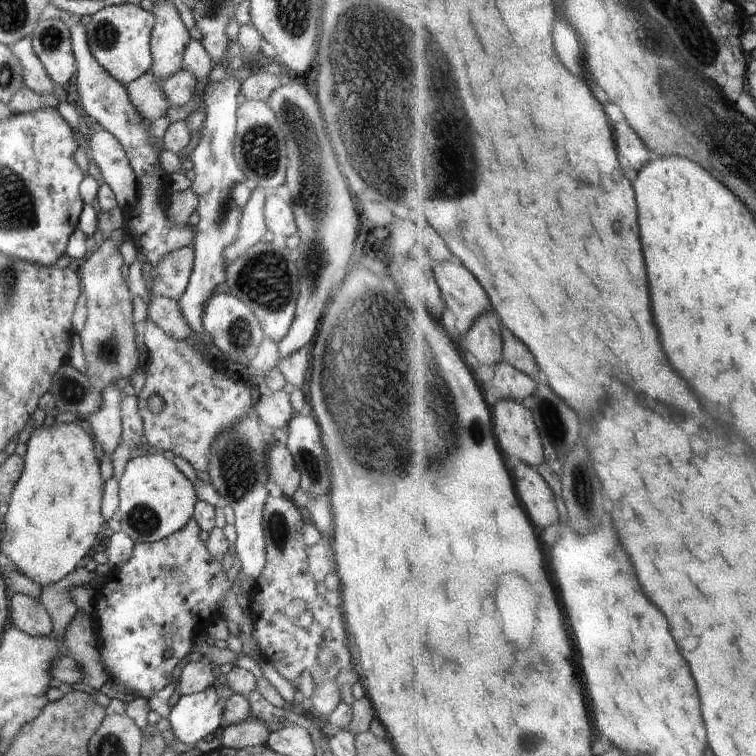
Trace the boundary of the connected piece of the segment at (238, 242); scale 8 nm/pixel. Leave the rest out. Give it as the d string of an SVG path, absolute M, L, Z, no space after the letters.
M252 188L248 202L244 205L240 215L237 239L224 247L223 250L226 270L251 246L264 240L264 234L268 230L264 220L264 205L267 194L268 192L264 190Z

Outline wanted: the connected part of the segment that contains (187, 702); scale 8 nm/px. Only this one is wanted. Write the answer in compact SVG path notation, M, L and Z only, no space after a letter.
M213 686L205 688L199 693L180 696L178 702L171 707L168 719L174 736L191 748L198 740L206 738L208 734L219 734L219 731L225 726L223 707L218 703L218 694Z

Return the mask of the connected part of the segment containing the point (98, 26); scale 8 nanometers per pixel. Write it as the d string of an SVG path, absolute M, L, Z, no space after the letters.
M124 3L104 7L86 18L84 22L92 56L113 79L120 81L126 87L149 72L153 59L150 44L151 30L155 23L152 13L142 9L140 5Z

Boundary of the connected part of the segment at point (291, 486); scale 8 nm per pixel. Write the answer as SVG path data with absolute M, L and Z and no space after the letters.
M271 446L267 451L267 469L269 477L282 489L284 496L292 500L299 489L301 474L294 464L293 456L287 446Z

